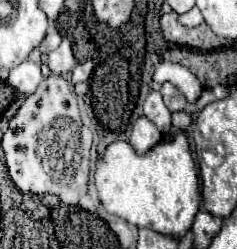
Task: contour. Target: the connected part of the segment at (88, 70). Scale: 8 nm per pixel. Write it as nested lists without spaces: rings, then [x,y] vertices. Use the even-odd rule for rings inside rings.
[[[92,59],[84,61],[84,63],[78,63],[74,69],[72,69],[72,83],[80,83],[80,81],[88,81],[90,75],[92,75],[92,69],[94,69],[94,63]]]

